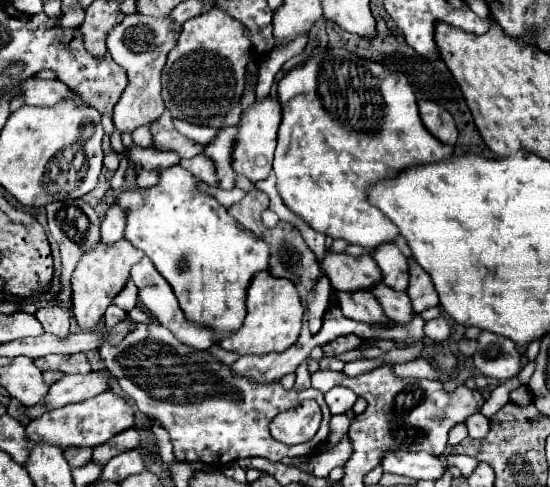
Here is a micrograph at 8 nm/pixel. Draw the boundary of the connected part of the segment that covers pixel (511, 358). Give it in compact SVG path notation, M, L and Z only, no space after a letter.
M482 331L476 341L478 349L472 355L472 363L482 375L494 379L510 379L520 373L522 357L510 339Z

